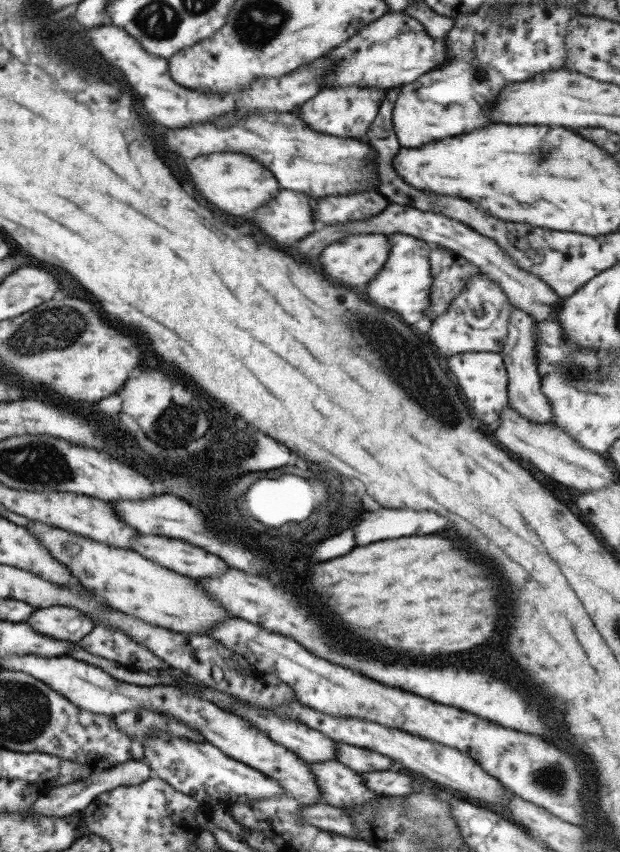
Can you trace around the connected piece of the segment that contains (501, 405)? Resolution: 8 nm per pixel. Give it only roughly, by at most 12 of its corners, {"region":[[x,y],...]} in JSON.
{"region":[[500,353],[451,356],[475,418],[498,424],[509,407]]}

